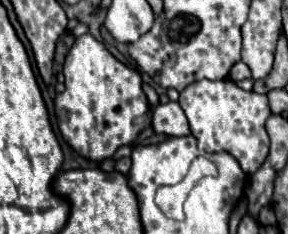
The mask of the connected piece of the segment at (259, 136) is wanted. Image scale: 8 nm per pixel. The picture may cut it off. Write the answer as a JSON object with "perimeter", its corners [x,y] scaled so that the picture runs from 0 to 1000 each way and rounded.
{"perimeter":[[[701,338],[667,363],[653,363],[625,397],[625,457],[639,466],[667,577],[688,594],[694,637],[708,645],[785,645],[806,654],[847,739],[882,748],[903,705],[931,671],[931,568],[924,568],[924,509],[938,491],[931,423],[924,406],[882,397],[882,389],[847,389],[833,380],[813,346],[799,338],[764,338],[764,346],[729,346]]]}

